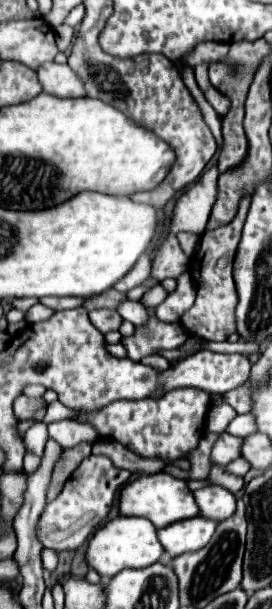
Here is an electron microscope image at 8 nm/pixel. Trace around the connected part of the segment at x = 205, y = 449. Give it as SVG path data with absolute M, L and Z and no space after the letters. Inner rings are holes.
M206 433L199 441L198 446L187 456L187 460L190 462L190 470L180 470L174 466L166 466L163 472L172 474L177 478L183 478L186 481L189 480L204 480L207 478L210 468L210 453L214 442L219 438L219 433ZM208 434L218 434L212 444L208 440Z

